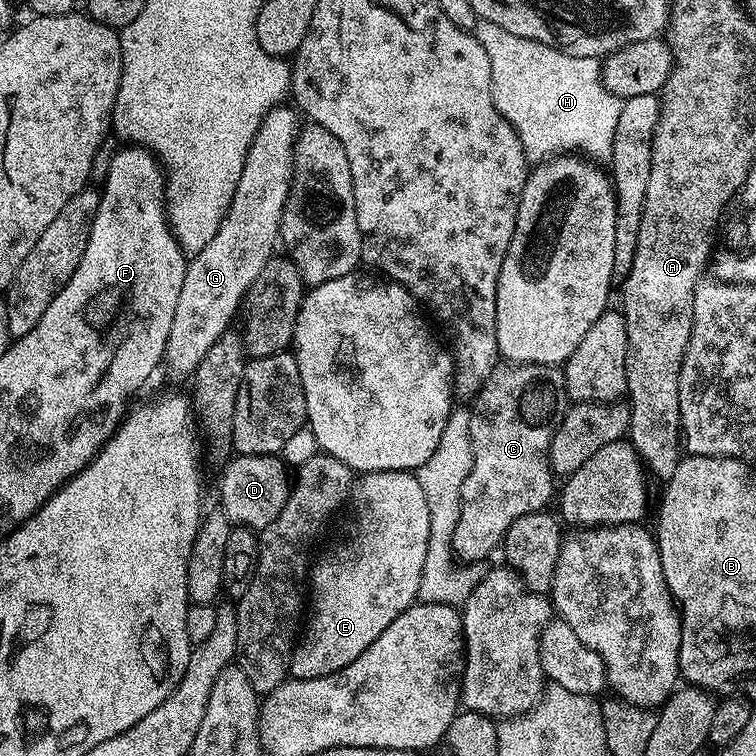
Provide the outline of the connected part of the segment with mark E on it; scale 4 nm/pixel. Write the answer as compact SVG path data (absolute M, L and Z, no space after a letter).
M415 471L369 472L361 475L355 481L350 493L350 508L351 504L352 533L341 544L334 545L325 556L320 556L317 560L315 557L314 563L310 568L310 612L312 608L312 617L309 620L307 617L306 623L302 628L302 635L299 637L296 647L292 650L290 676L293 681L295 679L305 680L305 682L323 680L330 674L350 666L350 662L354 662L354 658L358 658L358 654L366 651L374 642L374 638L378 638L378 634L382 634L382 630L386 630L386 626L390 626L390 622L394 622L394 618L398 618L398 614L402 614L406 609L411 608L413 604L417 603L420 595L422 566L426 562L426 546L430 542L430 508L426 502L426 496L422 494L419 475Z

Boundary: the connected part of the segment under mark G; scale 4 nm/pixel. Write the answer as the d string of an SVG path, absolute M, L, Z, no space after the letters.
M295 107L289 108L272 108L264 116L264 121L260 124L260 129L254 132L248 145L246 155L243 157L240 165L240 177L238 178L238 186L234 190L234 198L230 202L230 206L226 210L226 218L222 218L222 226L218 228L218 234L214 234L214 238L210 238L210 242L206 242L206 246L202 251L195 253L188 260L188 269L186 270L186 278L182 278L182 294L178 294L178 306L174 310L174 322L170 322L170 338L166 338L166 350L164 351L163 363L168 364L168 368L176 376L191 377L195 373L196 368L202 362L202 358L206 358L206 350L210 350L210 346L214 346L214 342L218 342L218 338L222 338L222 334L229 331L232 319L237 319L238 313L242 308L242 301L248 294L249 288L258 278L258 274L262 274L262 270L266 266L268 260L273 259L275 248L278 248L278 237L280 235L280 223L284 215L284 207L288 201L288 192L292 185L292 173L294 171L294 161L296 158L296 136L300 133L302 127L301 117L298 115Z

